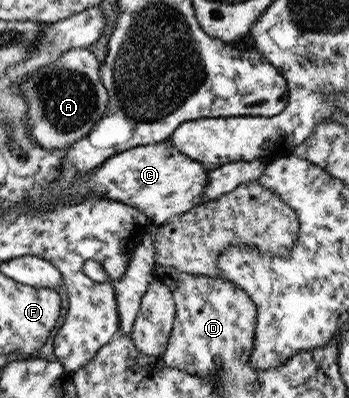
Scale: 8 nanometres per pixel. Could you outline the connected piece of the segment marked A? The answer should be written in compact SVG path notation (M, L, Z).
M72 48L56 61L27 75L16 85L28 100L27 126L32 137L49 150L70 147L90 133L93 125L106 111L109 97L99 76L100 61L86 48Z

